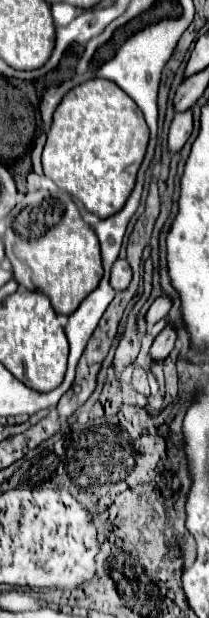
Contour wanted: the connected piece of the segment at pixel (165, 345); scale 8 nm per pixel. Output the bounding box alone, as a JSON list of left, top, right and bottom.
[149,326,177,362]

